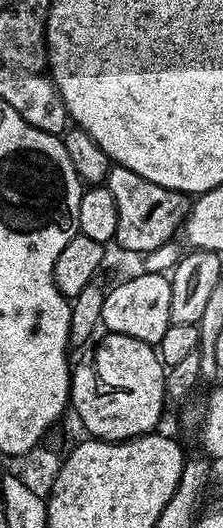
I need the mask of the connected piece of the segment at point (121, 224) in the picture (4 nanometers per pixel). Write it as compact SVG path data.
M114 165L104 184L108 191L112 191L112 199L116 199L114 241L120 248L127 249L133 255L141 255L156 251L156 247L164 247L164 243L179 236L192 204L187 194L160 187L160 183L152 183L144 179L144 175L136 175L136 171L128 171L128 167L123 165Z

